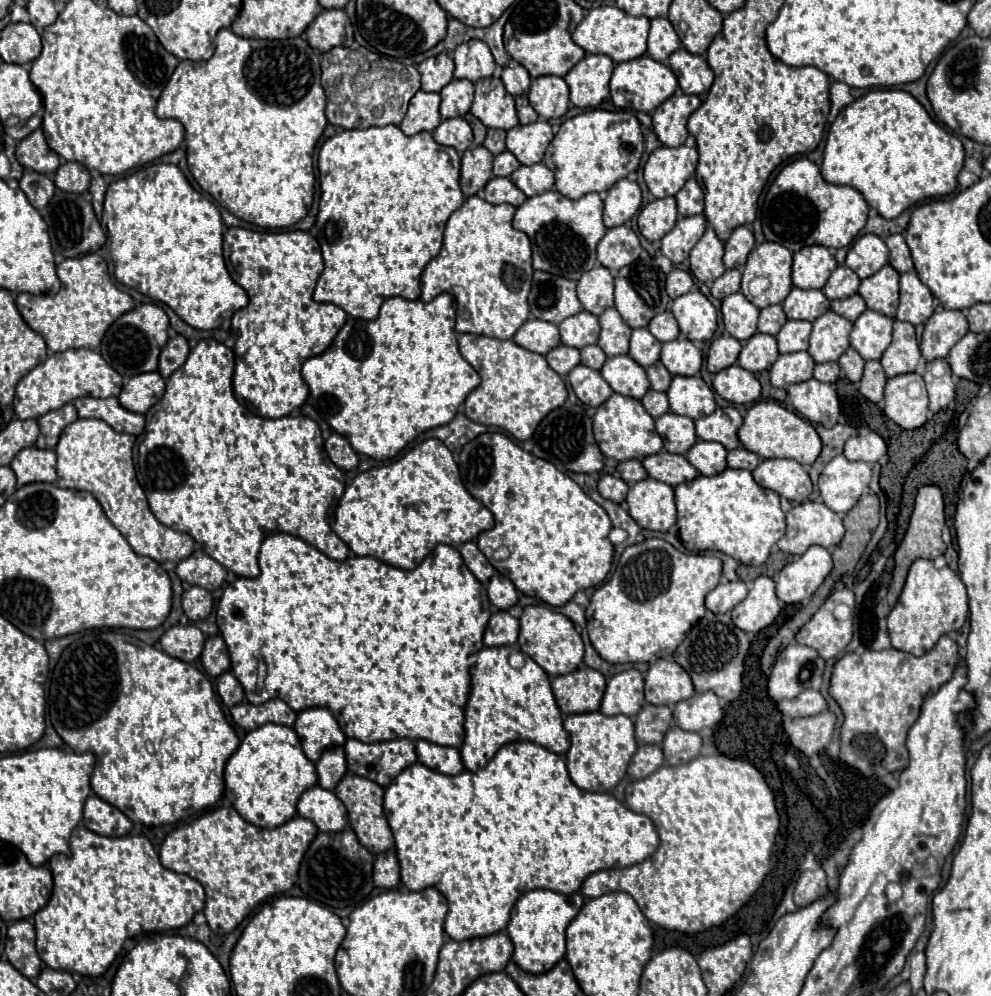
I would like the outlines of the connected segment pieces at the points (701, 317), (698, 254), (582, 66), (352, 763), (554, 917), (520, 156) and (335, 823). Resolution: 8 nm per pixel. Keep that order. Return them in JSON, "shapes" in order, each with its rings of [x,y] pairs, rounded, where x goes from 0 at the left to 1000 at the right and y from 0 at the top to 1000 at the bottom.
{"shapes":[[[[697,291],[679,301],[677,313],[695,341],[715,341],[724,329],[724,311],[713,297]]],[[[713,229],[707,241],[701,245],[697,251],[697,273],[707,281],[707,283],[719,283],[724,281],[730,273],[730,243],[724,239],[719,229]]],[[[592,54],[570,76],[576,90],[576,102],[582,108],[600,108],[615,96],[619,60],[608,54]]],[[[352,741],[348,745],[352,773],[360,779],[372,781],[382,789],[391,791],[397,781],[421,765],[419,745],[413,741],[401,741],[391,745],[368,747],[364,743]]],[[[536,894],[528,898],[520,908],[512,930],[514,942],[520,950],[518,966],[536,978],[554,976],[554,972],[570,960],[570,934],[586,910],[586,898],[564,898],[558,894]]],[[[542,120],[538,124],[516,129],[512,133],[512,151],[518,153],[526,165],[536,167],[546,163],[556,141],[556,124],[550,120]]],[[[322,787],[306,795],[300,807],[302,819],[318,825],[324,835],[344,835],[352,827],[350,811],[338,799],[338,795],[324,791]]]]}

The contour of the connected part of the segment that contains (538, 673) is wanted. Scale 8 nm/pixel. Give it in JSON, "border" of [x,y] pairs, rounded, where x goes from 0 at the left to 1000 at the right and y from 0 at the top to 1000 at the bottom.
{"border":[[[504,649],[487,651],[473,661],[475,697],[469,711],[469,745],[465,761],[475,775],[489,771],[502,751],[514,745],[534,743],[560,757],[570,757],[574,753],[574,737],[568,731],[566,713],[556,695],[554,679],[536,659],[530,659],[530,669],[526,673],[516,671],[512,665],[514,657],[514,649]]]}

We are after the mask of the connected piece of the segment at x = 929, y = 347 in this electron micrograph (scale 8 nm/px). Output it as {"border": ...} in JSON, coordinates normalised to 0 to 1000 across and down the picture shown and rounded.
{"border":[[[950,311],[943,313],[935,325],[929,339],[931,359],[943,361],[954,359],[958,351],[978,333],[978,325],[970,311]]]}

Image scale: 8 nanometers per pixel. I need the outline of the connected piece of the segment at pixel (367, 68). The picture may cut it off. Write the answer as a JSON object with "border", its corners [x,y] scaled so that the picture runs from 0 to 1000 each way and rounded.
{"border":[[[340,46],[324,54],[324,84],[330,94],[330,120],[336,127],[352,129],[374,129],[374,127],[403,127],[413,100],[425,88],[423,72],[419,66],[409,66],[401,60],[382,56],[370,48],[348,48]]]}

